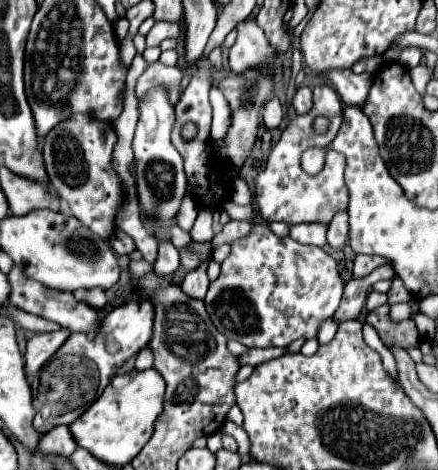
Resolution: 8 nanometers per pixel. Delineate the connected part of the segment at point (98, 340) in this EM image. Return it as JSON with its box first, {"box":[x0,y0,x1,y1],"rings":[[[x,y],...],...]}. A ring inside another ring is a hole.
{"box":[32,300,152,434],"rings":[[[132,300],[128,304],[112,308],[100,322],[100,336],[88,340],[82,332],[72,332],[58,352],[40,368],[36,384],[32,388],[32,402],[38,414],[34,416],[34,428],[40,434],[50,432],[60,424],[70,424],[80,418],[94,402],[100,392],[108,386],[116,370],[132,356],[136,356],[144,344],[152,338],[152,304],[148,300]],[[94,366],[96,374],[94,376]]]}

